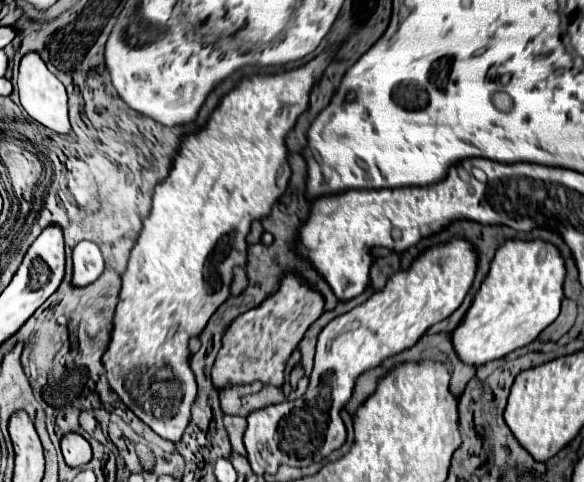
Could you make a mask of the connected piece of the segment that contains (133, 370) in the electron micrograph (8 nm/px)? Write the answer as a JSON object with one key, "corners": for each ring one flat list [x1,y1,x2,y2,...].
{"corners":[[330,47,310,63,286,73,242,79,238,87,224,95,208,125,202,131,184,137,170,175,154,189,152,211,144,219,142,233,130,253,128,269,122,277,112,341,102,361,108,371,110,387,118,397,152,431,172,443,182,439,198,393,196,377,190,369,188,339,200,335,212,313,230,297,232,267,246,263,246,235,250,223,270,215,274,199,282,195,282,187,286,187,286,179,290,179,284,137,292,131,296,117,308,109,310,89,332,61,334,51,336,47]]}

